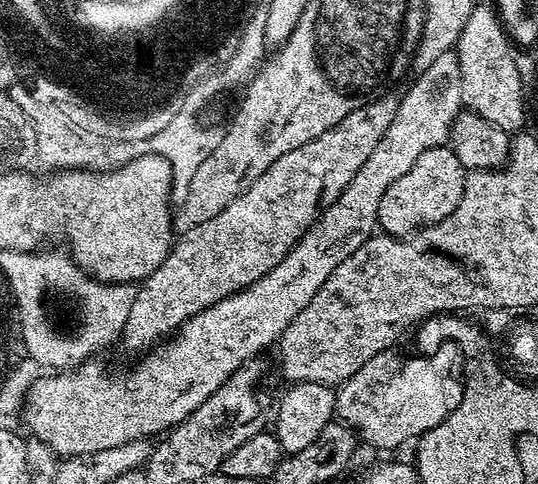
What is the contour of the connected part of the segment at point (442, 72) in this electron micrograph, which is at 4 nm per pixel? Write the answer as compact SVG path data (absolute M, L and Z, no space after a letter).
M458 53L437 56L437 60L433 60L433 64L429 64L429 68L421 71L418 77L408 88L407 95L404 93L400 97L397 116L393 116L393 124L385 128L385 136L381 136L381 144L373 148L373 156L365 160L361 172L353 176L349 188L345 188L345 192L341 192L341 196L320 216L318 222L308 228L305 236L301 236L301 240L287 253L285 260L277 264L277 268L241 292L205 308L184 322L162 345L144 353L140 357L143 359L120 378L110 378L103 371L102 364L95 362L99 360L85 361L74 370L47 372L44 378L36 377L30 383L25 401L26 413L31 413L34 441L44 442L56 456L72 458L105 452L105 448L117 448L121 444L129 444L129 440L154 439L201 408L201 404L205 404L205 400L209 400L209 396L213 396L213 392L217 392L217 388L221 388L221 384L225 384L225 380L229 380L237 368L241 368L251 358L262 355L266 346L274 347L288 324L303 311L309 300L313 300L317 288L329 280L329 272L333 272L341 260L353 256L353 252L357 252L357 248L361 248L361 244L365 244L365 240L376 233L381 196L385 196L389 184L405 176L405 172L417 164L417 156L421 156L421 152L429 152L429 148L442 146L450 139L451 121L464 109Z

